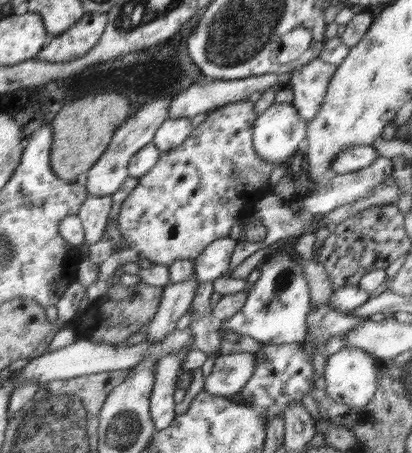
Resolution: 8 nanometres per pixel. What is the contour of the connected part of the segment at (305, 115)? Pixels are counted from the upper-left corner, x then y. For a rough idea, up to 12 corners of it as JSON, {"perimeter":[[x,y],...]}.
{"perimeter":[[320,58],[293,70],[292,106],[310,122],[337,66]]}

